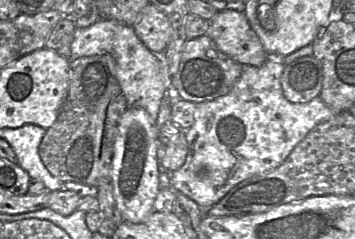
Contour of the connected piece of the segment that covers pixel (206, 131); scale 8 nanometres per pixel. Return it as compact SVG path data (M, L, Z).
M309 44L284 57L268 56L262 66L244 66L241 76L229 93L212 101L196 104L196 120L193 126L186 130L187 158L179 169L171 173L172 189L182 192L201 208L208 209L237 184L280 166L314 127L336 115L320 96L307 103L294 104L283 95L281 76L285 66L297 58L312 55L313 46Z

